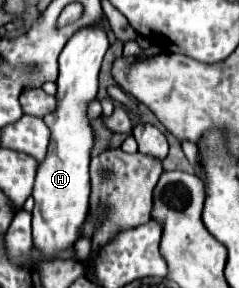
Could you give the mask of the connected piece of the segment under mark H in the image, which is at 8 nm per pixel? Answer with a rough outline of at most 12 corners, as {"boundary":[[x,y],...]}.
{"boundary":[[77,30],[33,186],[33,244],[55,260],[89,212],[85,108],[109,38]]}

